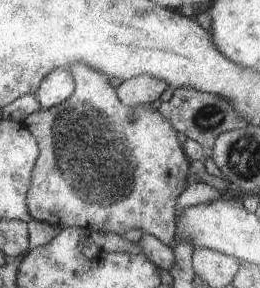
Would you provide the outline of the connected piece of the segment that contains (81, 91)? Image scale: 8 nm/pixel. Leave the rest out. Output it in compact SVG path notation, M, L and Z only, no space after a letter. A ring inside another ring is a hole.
M73 63L69 73L75 79L73 95L57 107L41 109L23 119L23 125L41 145L41 157L33 169L33 187L27 193L27 209L33 221L61 229L75 225L119 235L139 229L175 249L173 205L177 205L175 197L183 193L185 179L191 173L175 127L157 111L157 105L123 105L117 89L109 87L107 75L81 63ZM119 155L125 159L123 169L129 171L125 189L121 177L117 179Z

